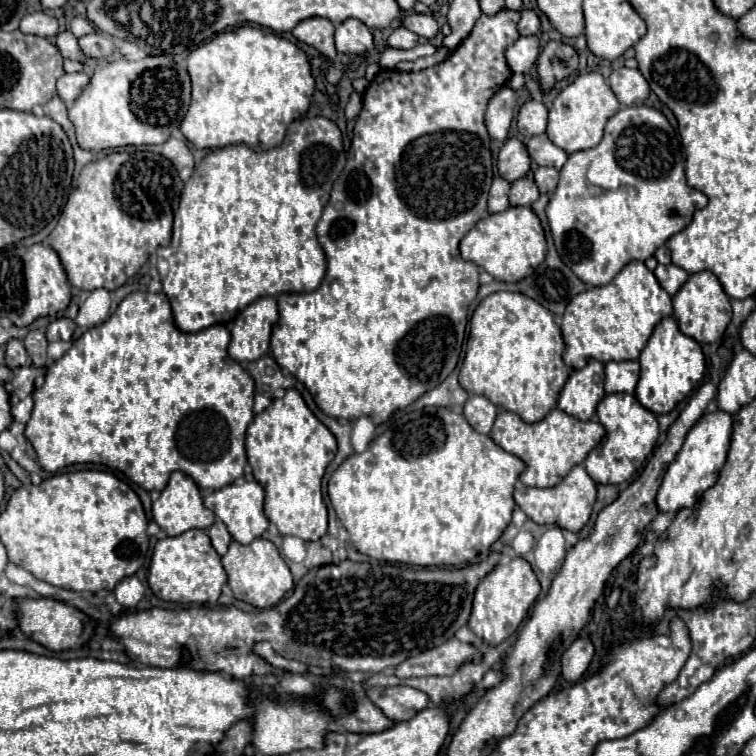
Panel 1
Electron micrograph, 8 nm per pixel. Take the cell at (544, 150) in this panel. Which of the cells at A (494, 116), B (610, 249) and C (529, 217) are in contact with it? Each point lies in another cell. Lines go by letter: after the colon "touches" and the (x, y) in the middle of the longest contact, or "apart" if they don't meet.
A: apart
B: touches (564, 163)
C: apart

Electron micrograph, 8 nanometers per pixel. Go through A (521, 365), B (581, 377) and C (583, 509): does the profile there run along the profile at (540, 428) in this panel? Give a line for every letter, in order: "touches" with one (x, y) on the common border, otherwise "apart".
A: touches (521, 417)
B: touches (573, 415)
C: touches (552, 485)

